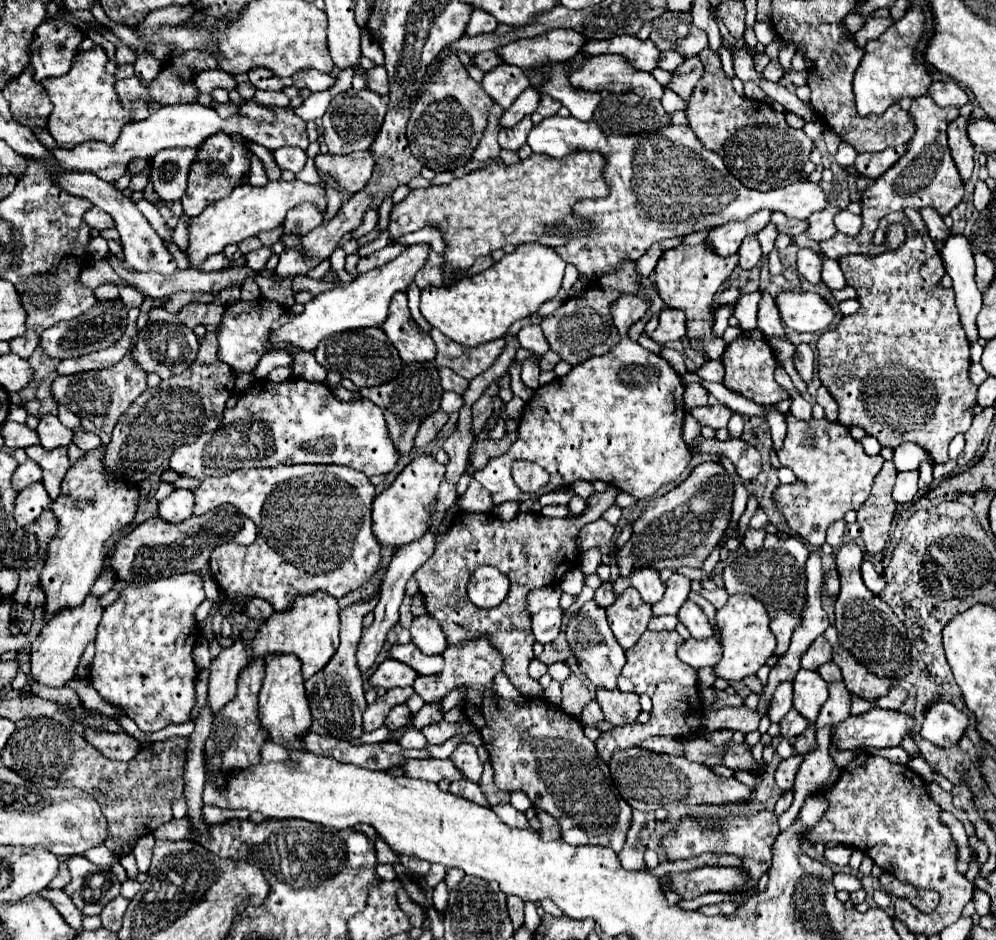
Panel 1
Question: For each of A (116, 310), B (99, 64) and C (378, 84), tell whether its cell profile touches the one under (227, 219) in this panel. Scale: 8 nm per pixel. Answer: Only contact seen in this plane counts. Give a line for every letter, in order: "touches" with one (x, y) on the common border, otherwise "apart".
A: apart
B: apart
C: apart

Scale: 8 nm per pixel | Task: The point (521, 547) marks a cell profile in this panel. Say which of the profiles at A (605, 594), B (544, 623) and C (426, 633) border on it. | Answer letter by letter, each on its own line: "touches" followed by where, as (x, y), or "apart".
A: apart
B: touches (532, 631)
C: touches (439, 627)

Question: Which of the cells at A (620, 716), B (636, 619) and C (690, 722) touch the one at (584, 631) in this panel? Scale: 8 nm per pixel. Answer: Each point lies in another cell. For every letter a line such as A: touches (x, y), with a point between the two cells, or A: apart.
A: touches (606, 688)
B: touches (612, 631)
C: touches (621, 668)

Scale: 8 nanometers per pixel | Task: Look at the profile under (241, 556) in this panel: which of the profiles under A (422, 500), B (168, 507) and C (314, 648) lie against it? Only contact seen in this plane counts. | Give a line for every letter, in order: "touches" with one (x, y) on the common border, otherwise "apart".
A: touches (371, 522)
B: touches (194, 500)
C: touches (308, 593)

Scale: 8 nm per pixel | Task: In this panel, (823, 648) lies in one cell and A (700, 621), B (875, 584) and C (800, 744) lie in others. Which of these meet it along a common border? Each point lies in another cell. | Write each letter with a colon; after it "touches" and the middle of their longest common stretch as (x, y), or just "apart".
A: apart
B: apart
C: apart

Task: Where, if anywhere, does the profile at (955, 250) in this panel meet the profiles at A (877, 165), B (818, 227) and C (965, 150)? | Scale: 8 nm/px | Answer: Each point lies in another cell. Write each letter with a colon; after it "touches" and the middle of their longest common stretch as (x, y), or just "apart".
A: apart
B: apart
C: apart

